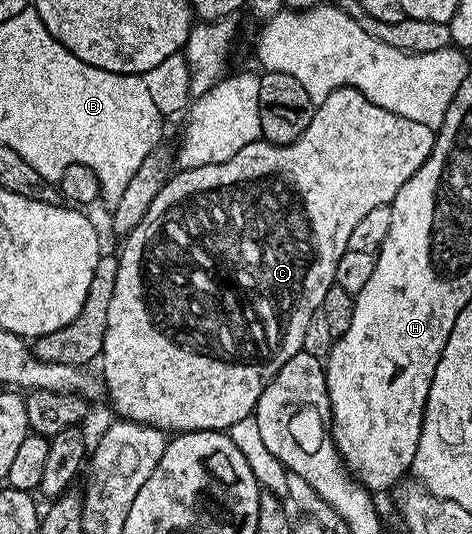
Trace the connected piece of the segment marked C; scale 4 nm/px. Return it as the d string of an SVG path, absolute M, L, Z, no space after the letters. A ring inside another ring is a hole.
M335 88L333 94L329 94L329 98L325 98L325 102L321 102L316 107L309 126L305 126L305 134L301 134L291 144L268 144L266 140L260 138L255 143L237 151L237 154L234 154L224 164L197 166L196 169L176 171L164 184L163 189L159 191L157 198L153 198L153 206L149 206L145 218L141 218L137 227L122 241L123 252L118 253L117 286L113 286L113 302L109 302L109 326L105 330L105 342L103 343L103 355L101 357L103 380L107 383L107 392L111 395L112 406L120 412L118 415L122 419L131 420L134 424L147 424L150 428L161 428L167 434L228 430L235 422L241 421L241 418L252 415L265 386L277 374L277 370L281 370L281 366L285 366L285 362L289 362L289 358L293 358L295 352L303 351L303 339L305 338L305 330L309 326L309 318L313 318L313 314L322 309L325 294L329 294L331 285L335 283L337 262L341 262L341 254L347 252L349 234L353 234L357 222L361 222L361 218L365 218L365 214L369 214L369 210L373 210L382 204L390 204L395 199L397 190L401 190L401 186L405 186L405 182L409 182L409 178L413 178L413 174L417 174L417 170L426 162L433 150L435 134L436 129L421 126L421 122L413 122L409 118L401 118L397 114L369 102L369 98L365 98L365 94L361 94L355 88Z

